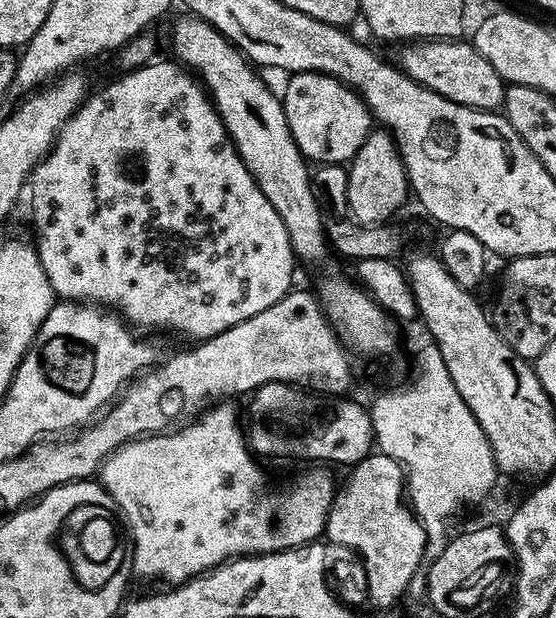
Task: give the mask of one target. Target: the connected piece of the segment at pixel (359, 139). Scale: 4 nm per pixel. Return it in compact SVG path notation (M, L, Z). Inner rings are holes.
M313 70L293 73L282 90L282 101L290 132L302 152L312 164L339 166L351 163L374 129L374 119L364 99L355 89L329 74Z

